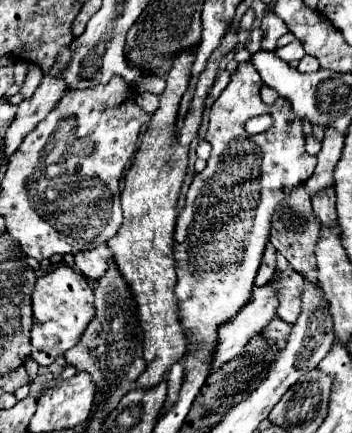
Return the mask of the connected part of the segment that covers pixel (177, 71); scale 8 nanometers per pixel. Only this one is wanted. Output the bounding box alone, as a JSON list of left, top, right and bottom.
[108,29,238,389]

